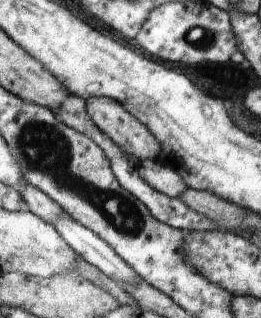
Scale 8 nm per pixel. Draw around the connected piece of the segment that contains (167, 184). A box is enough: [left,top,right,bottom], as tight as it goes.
[138,160,188,197]

